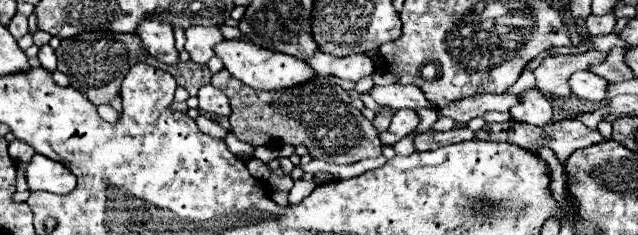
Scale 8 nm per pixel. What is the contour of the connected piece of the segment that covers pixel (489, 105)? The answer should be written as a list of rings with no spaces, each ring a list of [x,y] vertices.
[[[478,94],[462,100],[454,100],[444,108],[438,108],[440,116],[450,116],[454,122],[470,122],[486,112],[508,112],[518,102],[518,96],[510,94]]]

